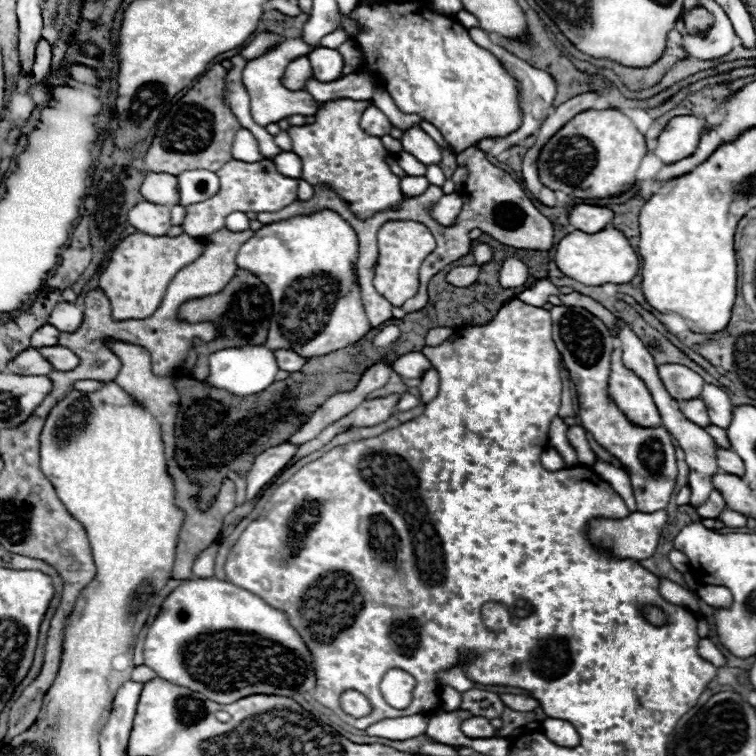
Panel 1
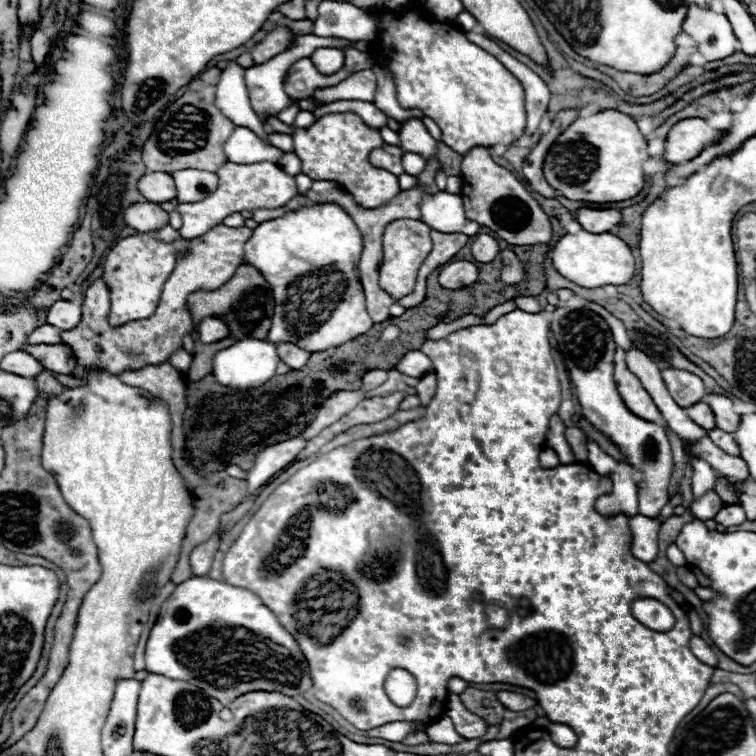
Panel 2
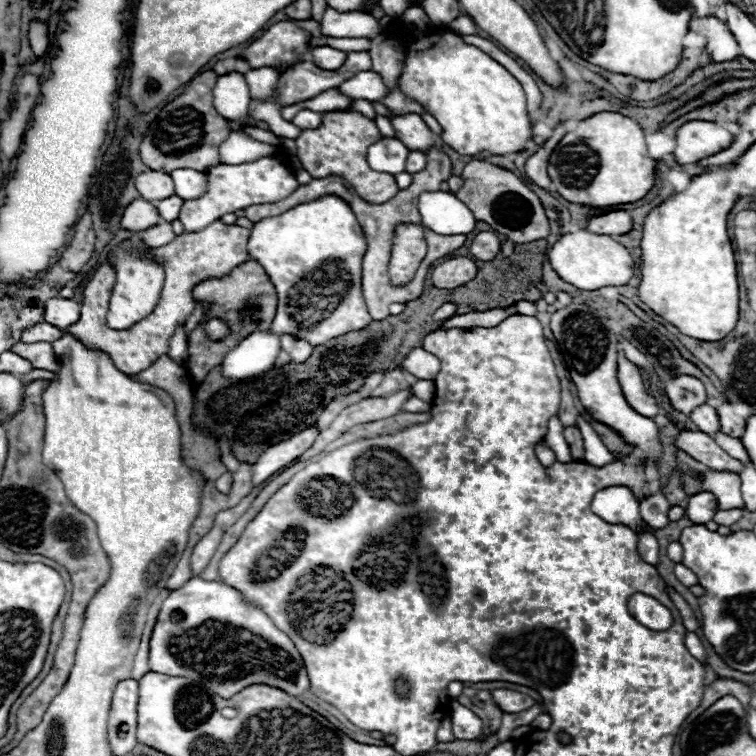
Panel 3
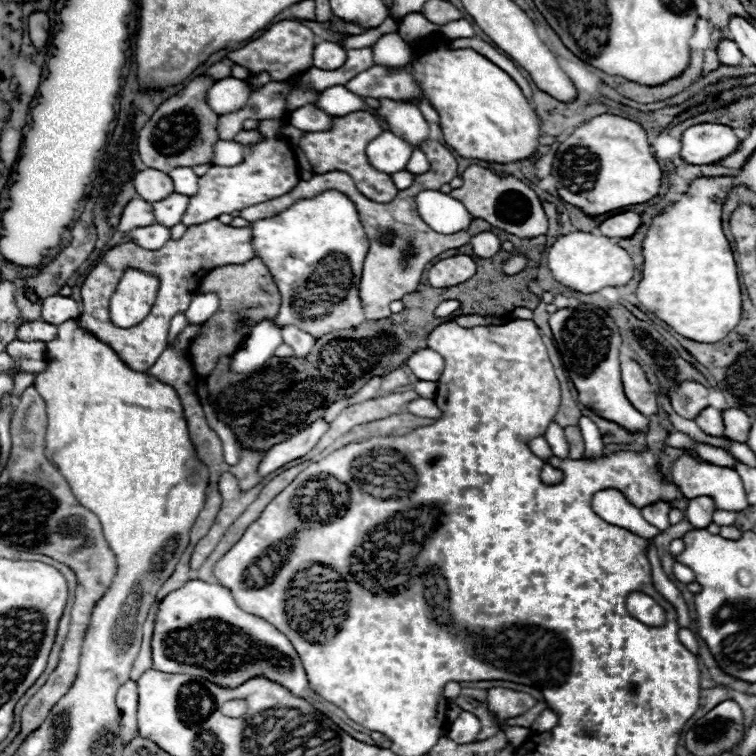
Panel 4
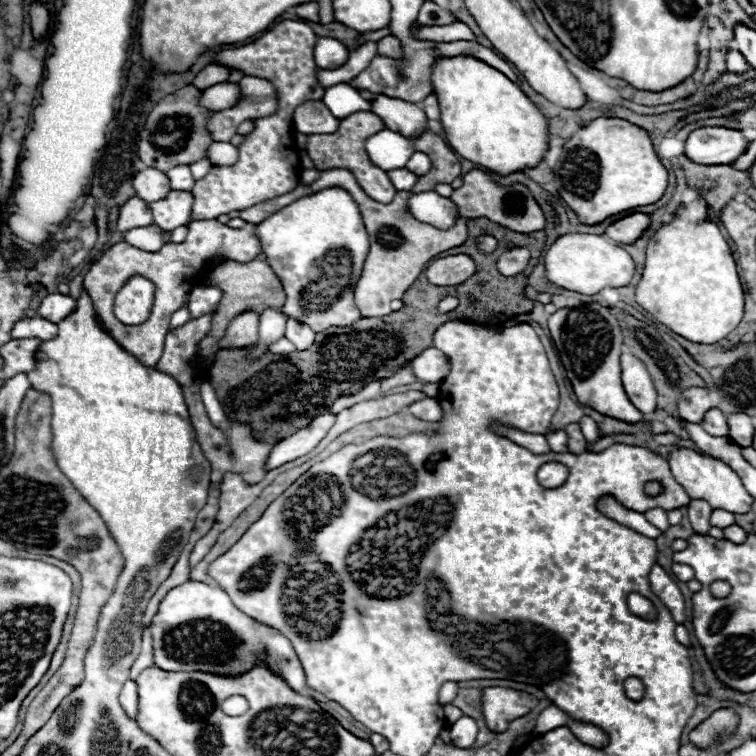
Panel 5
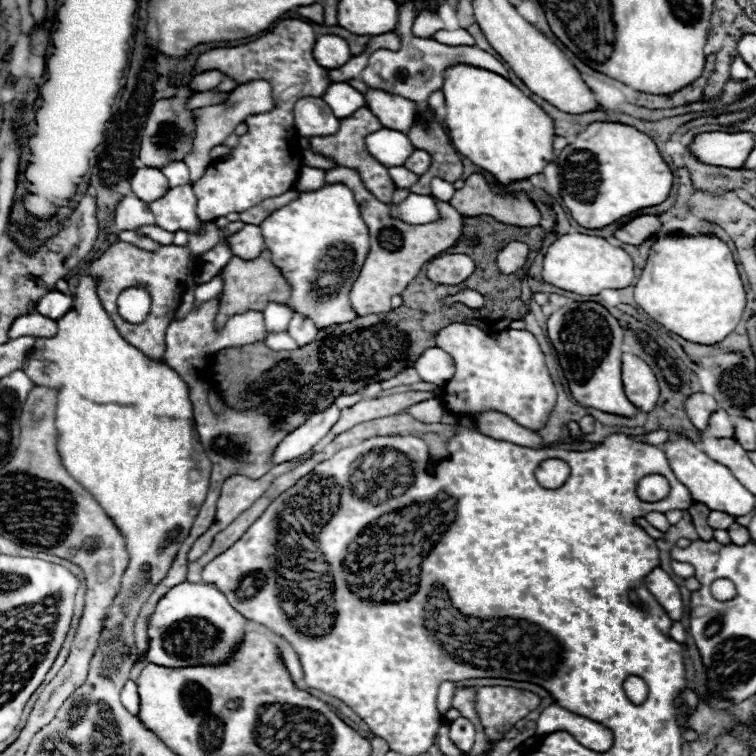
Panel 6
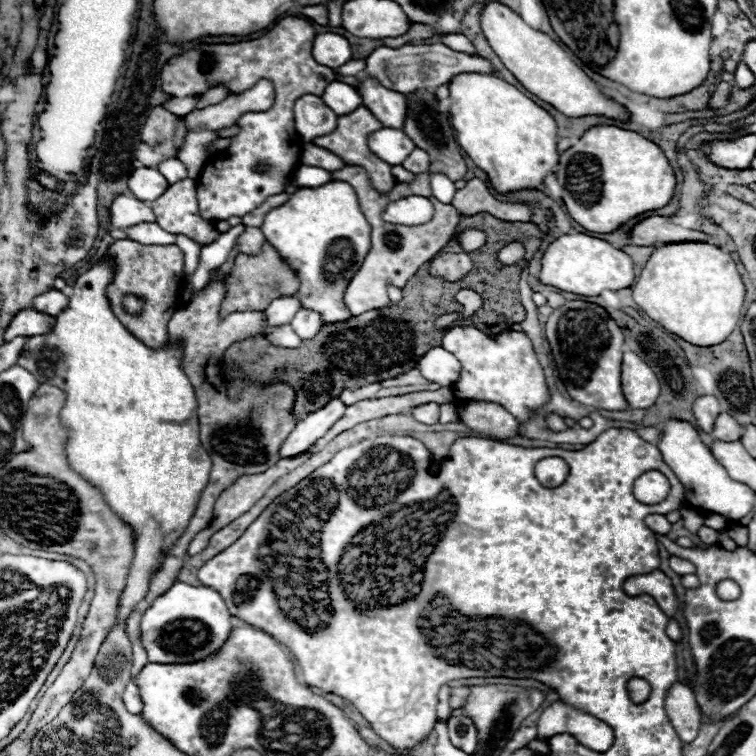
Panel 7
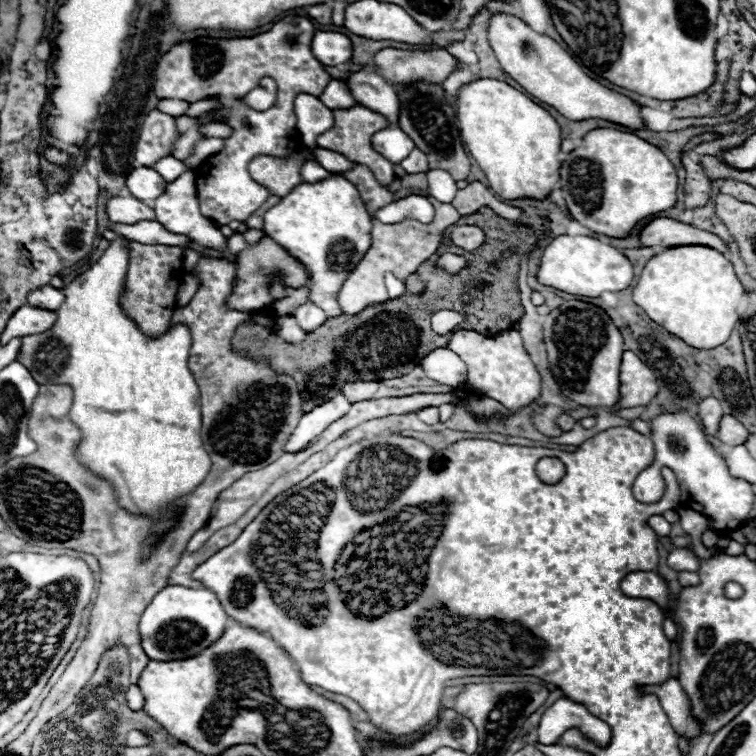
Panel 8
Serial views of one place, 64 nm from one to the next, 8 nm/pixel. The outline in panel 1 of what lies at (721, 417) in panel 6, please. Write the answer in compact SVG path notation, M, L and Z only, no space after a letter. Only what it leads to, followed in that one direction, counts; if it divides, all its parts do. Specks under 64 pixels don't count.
M688 400L688 402L680 402L680 410L684 412L684 416L688 416L688 420L692 420L694 424L700 424L702 428L710 426L712 422L708 420L708 410L704 406L702 400Z

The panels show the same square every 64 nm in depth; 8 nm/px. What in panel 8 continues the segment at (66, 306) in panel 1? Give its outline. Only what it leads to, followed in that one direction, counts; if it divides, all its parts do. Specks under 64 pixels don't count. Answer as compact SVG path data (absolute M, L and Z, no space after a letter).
M44 286L44 288L38 288L38 290L32 290L28 292L28 304L36 304L38 308L48 308L48 310L58 310L64 302L64 294L62 290L54 288L54 286Z

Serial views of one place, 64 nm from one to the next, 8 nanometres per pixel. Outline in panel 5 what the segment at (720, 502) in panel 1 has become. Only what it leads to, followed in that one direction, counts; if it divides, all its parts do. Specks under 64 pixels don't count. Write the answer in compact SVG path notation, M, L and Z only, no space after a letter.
M692 500L688 504L688 518L690 518L690 524L694 528L694 532L698 534L708 534L710 530L710 514L712 514L712 508L706 500Z

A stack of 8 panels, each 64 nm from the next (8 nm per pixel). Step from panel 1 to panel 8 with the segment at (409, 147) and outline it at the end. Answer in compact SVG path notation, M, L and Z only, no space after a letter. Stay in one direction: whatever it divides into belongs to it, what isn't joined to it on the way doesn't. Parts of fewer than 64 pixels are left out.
M370 68L346 74L348 78L344 80L344 84L356 102L384 114L392 124L398 124L398 108L400 108L398 96L384 78L380 78Z

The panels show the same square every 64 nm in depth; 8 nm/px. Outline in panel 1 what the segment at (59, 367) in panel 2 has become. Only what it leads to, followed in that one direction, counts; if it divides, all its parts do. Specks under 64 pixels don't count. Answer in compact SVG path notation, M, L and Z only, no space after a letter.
M44 346L38 352L54 364L54 370L60 370L60 372L70 372L80 362L78 356L72 350L64 348L64 346Z

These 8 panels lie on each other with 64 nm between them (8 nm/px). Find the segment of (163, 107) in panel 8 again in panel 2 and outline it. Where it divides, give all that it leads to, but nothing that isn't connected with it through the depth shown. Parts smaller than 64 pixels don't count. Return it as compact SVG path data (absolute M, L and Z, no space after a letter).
M232 64L222 72L220 84L216 90L216 106L220 108L220 112L226 112L226 116L236 126L244 126L254 134L258 134L264 142L268 142L262 122L250 106L248 88L244 82L244 68L240 68L238 64Z

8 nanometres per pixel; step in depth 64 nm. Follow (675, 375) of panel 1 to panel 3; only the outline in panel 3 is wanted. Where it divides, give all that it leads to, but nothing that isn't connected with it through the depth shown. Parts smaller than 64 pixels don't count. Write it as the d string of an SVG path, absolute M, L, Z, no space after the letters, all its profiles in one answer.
M678 376L666 382L666 394L670 398L670 404L684 412L684 416L692 414L692 408L698 408L700 404L706 404L706 388L704 384L694 376Z

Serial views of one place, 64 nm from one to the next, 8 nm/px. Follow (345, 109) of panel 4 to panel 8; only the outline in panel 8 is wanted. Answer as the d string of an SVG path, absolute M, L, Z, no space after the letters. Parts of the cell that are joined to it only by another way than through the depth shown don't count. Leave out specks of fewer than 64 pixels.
M332 80L324 92L318 96L324 104L328 104L328 108L348 108L348 106L354 106L354 98L348 94L346 86L340 82L340 80Z

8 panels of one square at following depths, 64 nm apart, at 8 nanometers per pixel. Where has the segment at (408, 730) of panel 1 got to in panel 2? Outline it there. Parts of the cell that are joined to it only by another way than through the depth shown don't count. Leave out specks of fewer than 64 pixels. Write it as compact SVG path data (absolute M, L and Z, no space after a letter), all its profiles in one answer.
M392 722L392 724L384 724L384 726L380 726L380 728L372 728L372 730L368 730L368 734L374 736L374 738L390 740L390 742L402 742L408 730L410 730L410 724Z

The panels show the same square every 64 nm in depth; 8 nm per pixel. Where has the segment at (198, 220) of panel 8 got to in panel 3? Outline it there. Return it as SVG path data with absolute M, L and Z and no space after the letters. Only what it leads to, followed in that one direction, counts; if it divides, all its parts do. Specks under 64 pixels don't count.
M170 196L168 200L160 200L160 202L156 202L154 206L158 208L158 216L160 216L164 222L172 224L174 220L178 220L180 210L182 210L182 204L184 204L184 200L182 200L180 196Z

